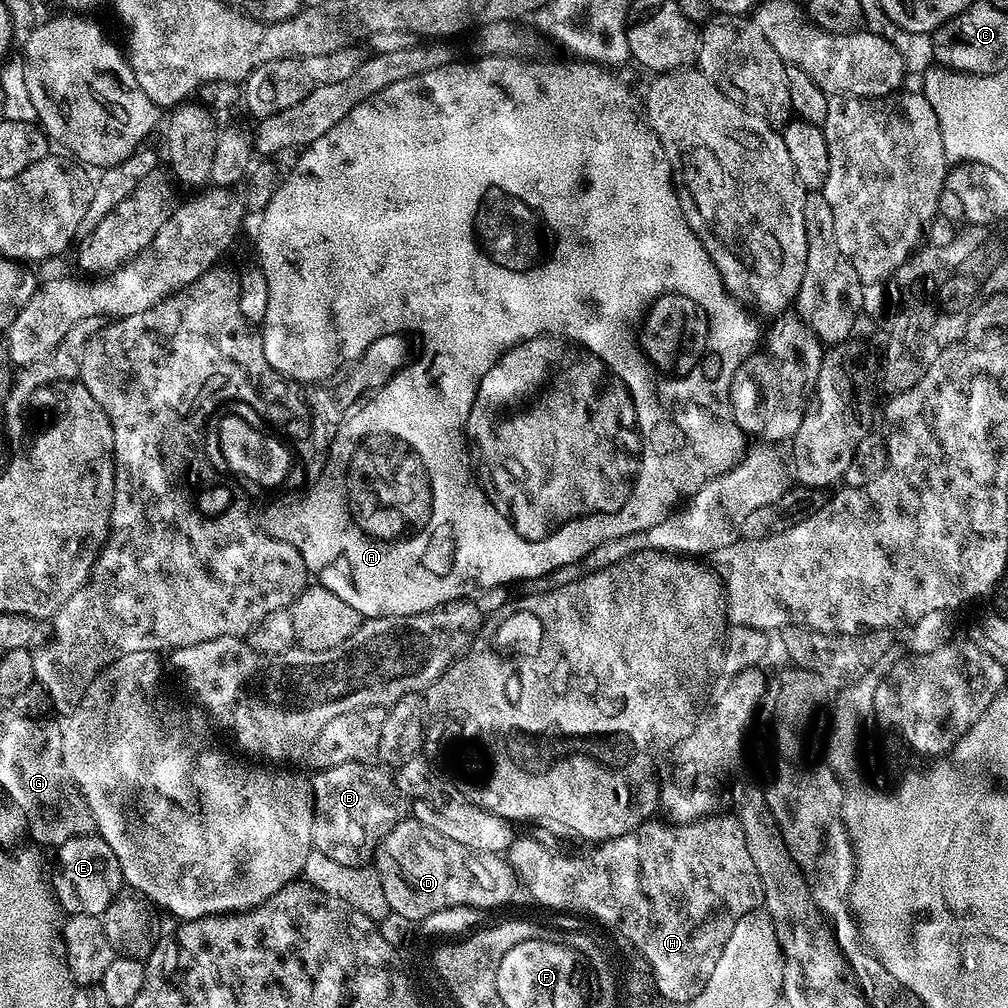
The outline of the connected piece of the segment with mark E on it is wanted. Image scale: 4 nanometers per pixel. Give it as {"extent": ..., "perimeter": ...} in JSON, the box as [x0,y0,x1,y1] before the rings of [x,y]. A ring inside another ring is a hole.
{"extent":[50,834,122,916],"perimeter":[[[98,834],[75,836],[70,842],[62,842],[55,849],[56,865],[50,868],[50,883],[56,902],[68,916],[77,916],[86,910],[87,900],[100,900],[106,905],[115,900],[122,892],[122,877],[118,858],[114,858],[114,850],[106,846],[106,842]]]}

